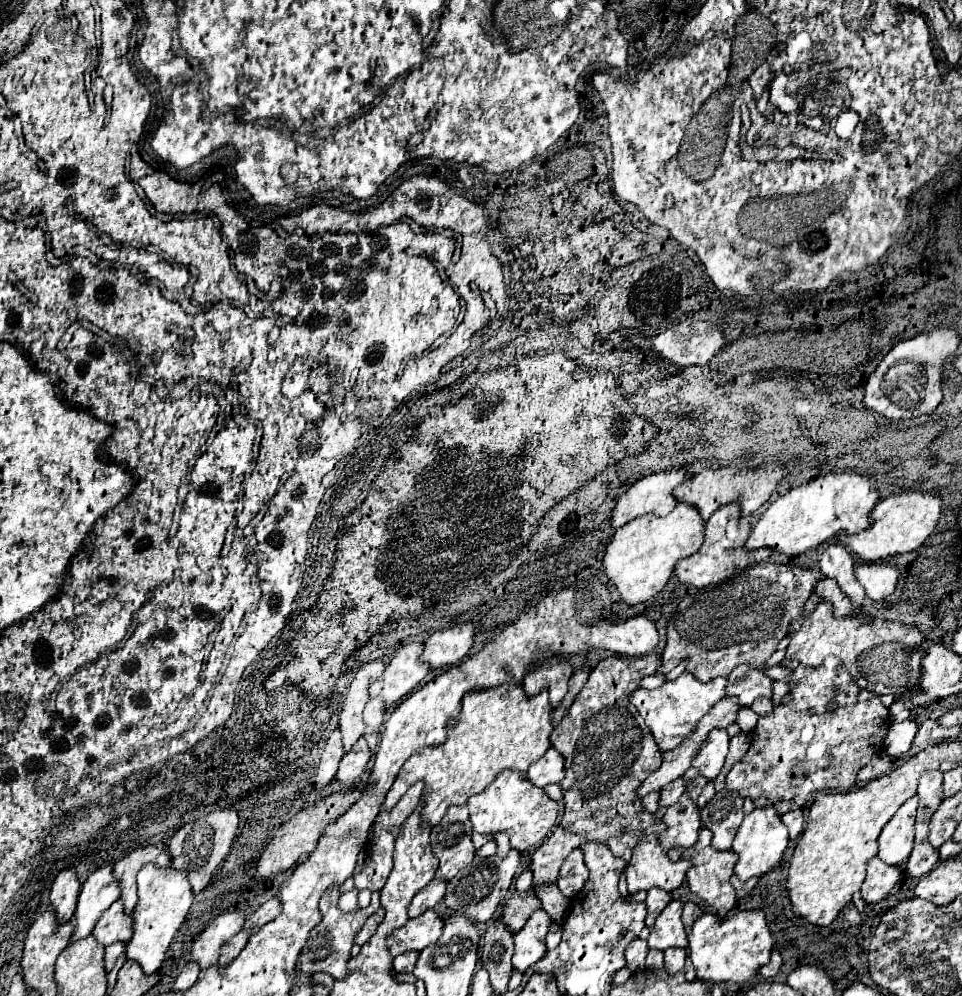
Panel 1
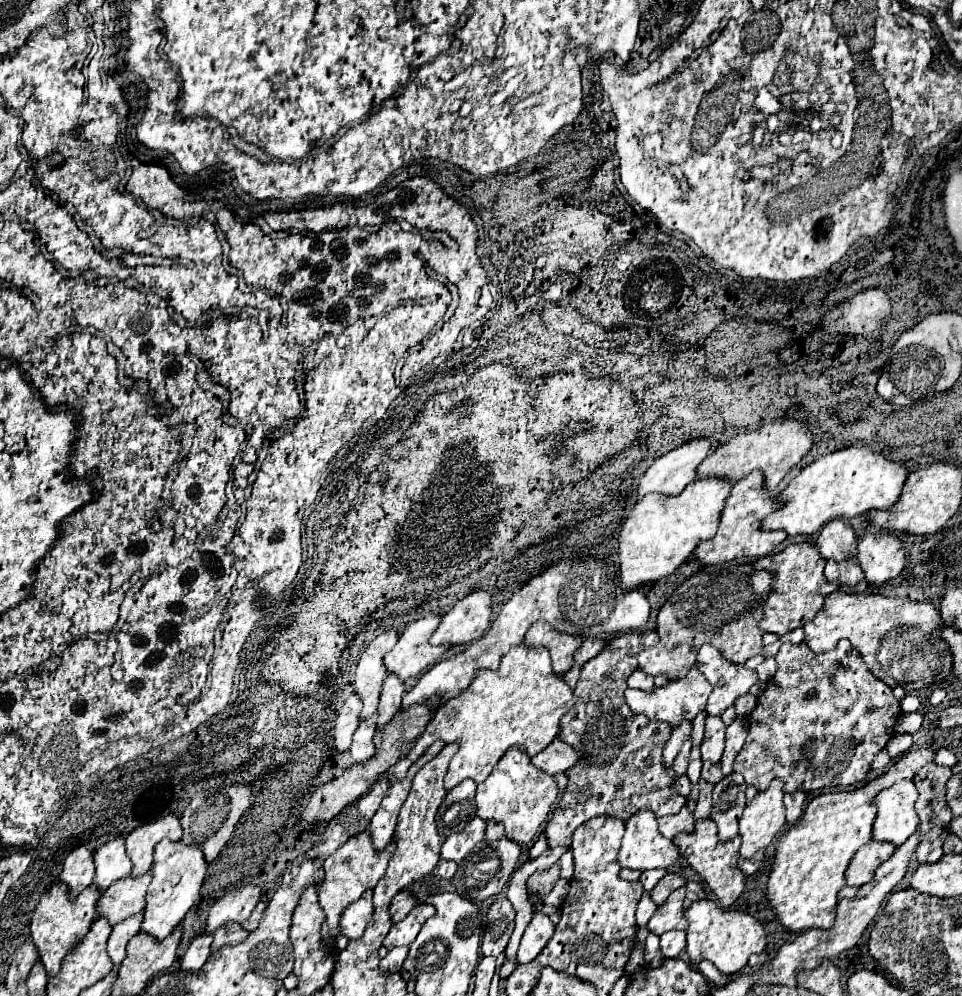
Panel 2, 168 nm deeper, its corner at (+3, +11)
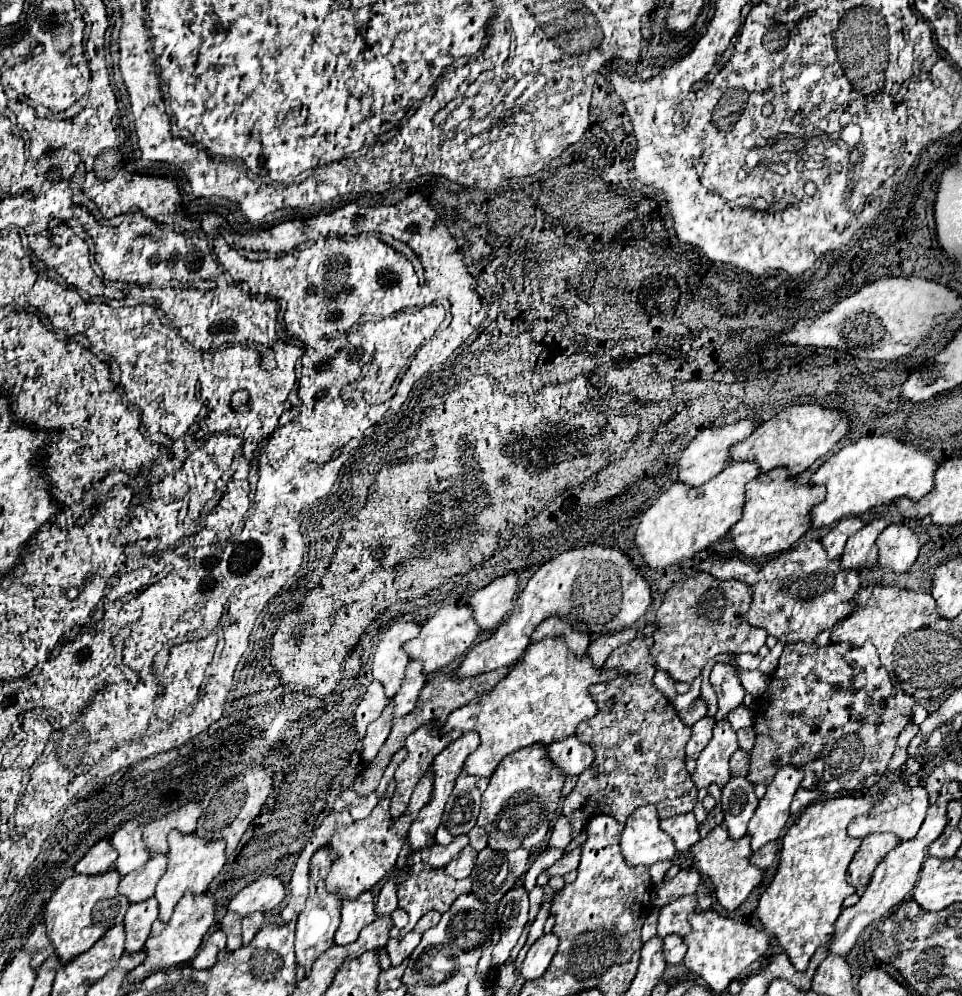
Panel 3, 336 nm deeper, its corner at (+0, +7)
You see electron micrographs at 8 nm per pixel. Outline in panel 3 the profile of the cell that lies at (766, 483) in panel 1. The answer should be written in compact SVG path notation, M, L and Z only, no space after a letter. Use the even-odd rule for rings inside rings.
M796 404L778 412L768 422L762 422L754 434L730 448L732 462L736 460L754 460L760 464L762 472L768 472L778 466L786 466L790 476L800 476L808 470L818 458L826 456L842 438L844 438L844 414L842 410L824 408L820 404Z

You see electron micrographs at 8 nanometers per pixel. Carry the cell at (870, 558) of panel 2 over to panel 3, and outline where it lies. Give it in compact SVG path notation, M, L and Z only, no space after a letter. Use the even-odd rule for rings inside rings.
M890 524L878 536L878 564L896 572L906 572L918 558L918 534L906 524Z

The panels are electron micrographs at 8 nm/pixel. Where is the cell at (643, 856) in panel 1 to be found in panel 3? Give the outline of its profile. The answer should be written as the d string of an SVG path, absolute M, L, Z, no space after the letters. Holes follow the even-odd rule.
M652 804L638 808L624 824L620 848L630 866L652 866L662 860L672 860L676 854L674 842L658 826L660 818Z

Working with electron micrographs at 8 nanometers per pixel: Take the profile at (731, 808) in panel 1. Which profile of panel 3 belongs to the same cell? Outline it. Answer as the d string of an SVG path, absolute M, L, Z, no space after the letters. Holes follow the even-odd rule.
M732 778L722 788L722 810L724 824L734 840L740 840L748 832L748 822L758 806L758 798L754 794L754 784L746 778Z

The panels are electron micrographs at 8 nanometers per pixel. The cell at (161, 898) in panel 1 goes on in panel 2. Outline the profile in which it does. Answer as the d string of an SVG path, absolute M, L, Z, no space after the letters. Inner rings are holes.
M165 838L155 846L151 872L153 872L153 880L147 890L147 906L143 912L141 932L153 936L155 940L163 940L173 932L173 928L183 920L187 910L197 900L203 878L207 874L207 862L197 846L171 842Z

